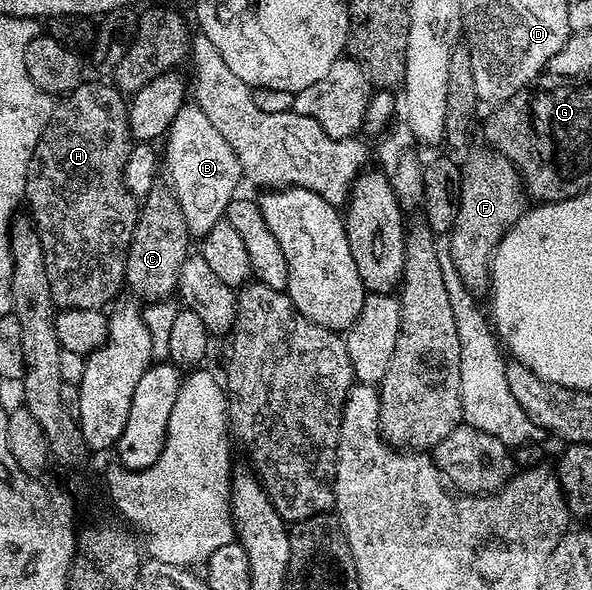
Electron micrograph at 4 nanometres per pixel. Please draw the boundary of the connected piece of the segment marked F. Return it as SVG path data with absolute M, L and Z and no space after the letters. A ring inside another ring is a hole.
M484 147L481 153L473 152L463 162L462 170L458 217L446 244L453 253L454 267L465 287L471 291L487 290L490 285L492 252L509 227L518 223L526 211L526 190L516 166L488 147Z

